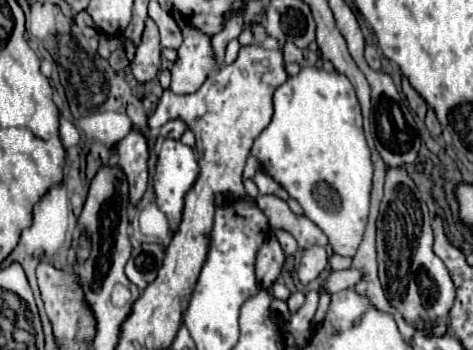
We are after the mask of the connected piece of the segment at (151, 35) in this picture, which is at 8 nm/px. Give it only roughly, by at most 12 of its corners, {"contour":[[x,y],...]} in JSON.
{"contour":[[145,22],[141,44],[131,62],[133,76],[149,82],[161,64],[155,22]]}

